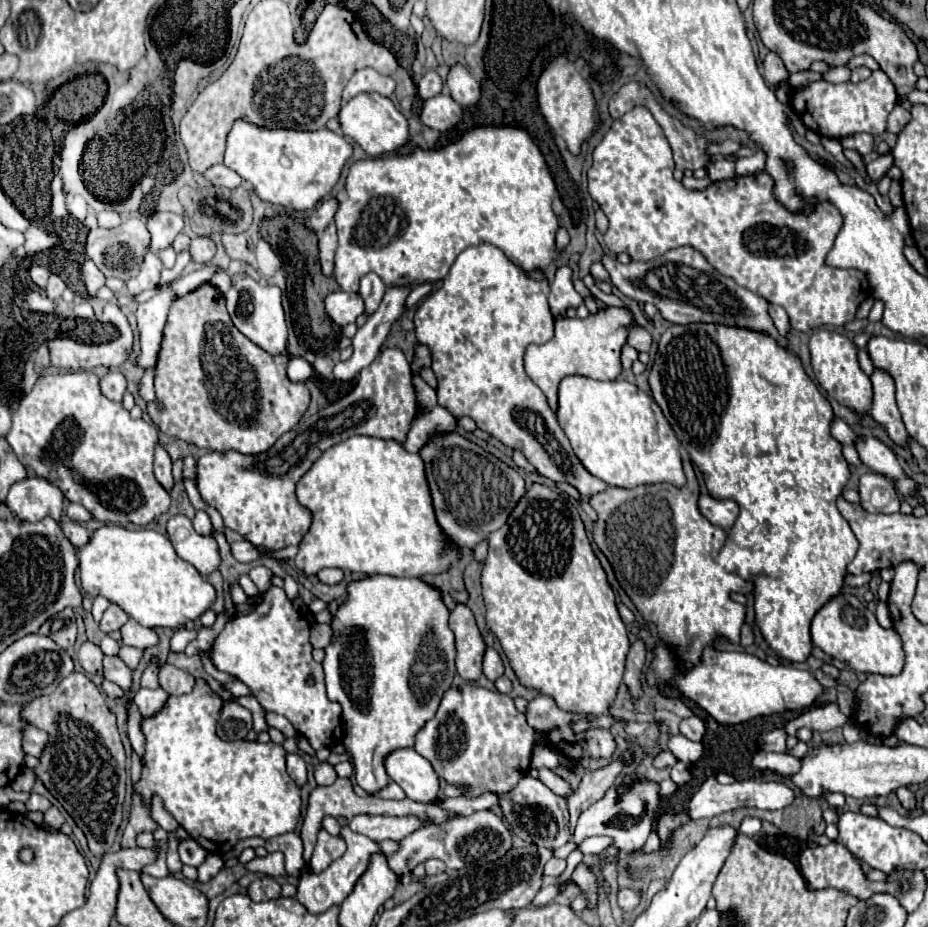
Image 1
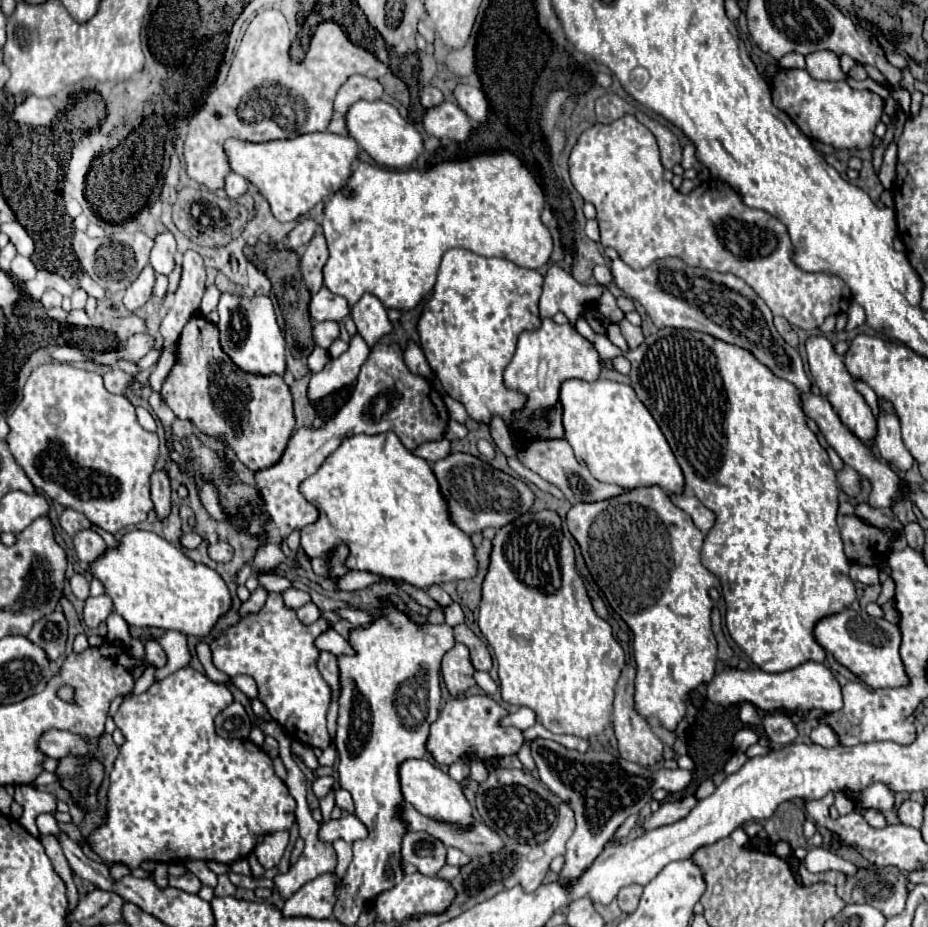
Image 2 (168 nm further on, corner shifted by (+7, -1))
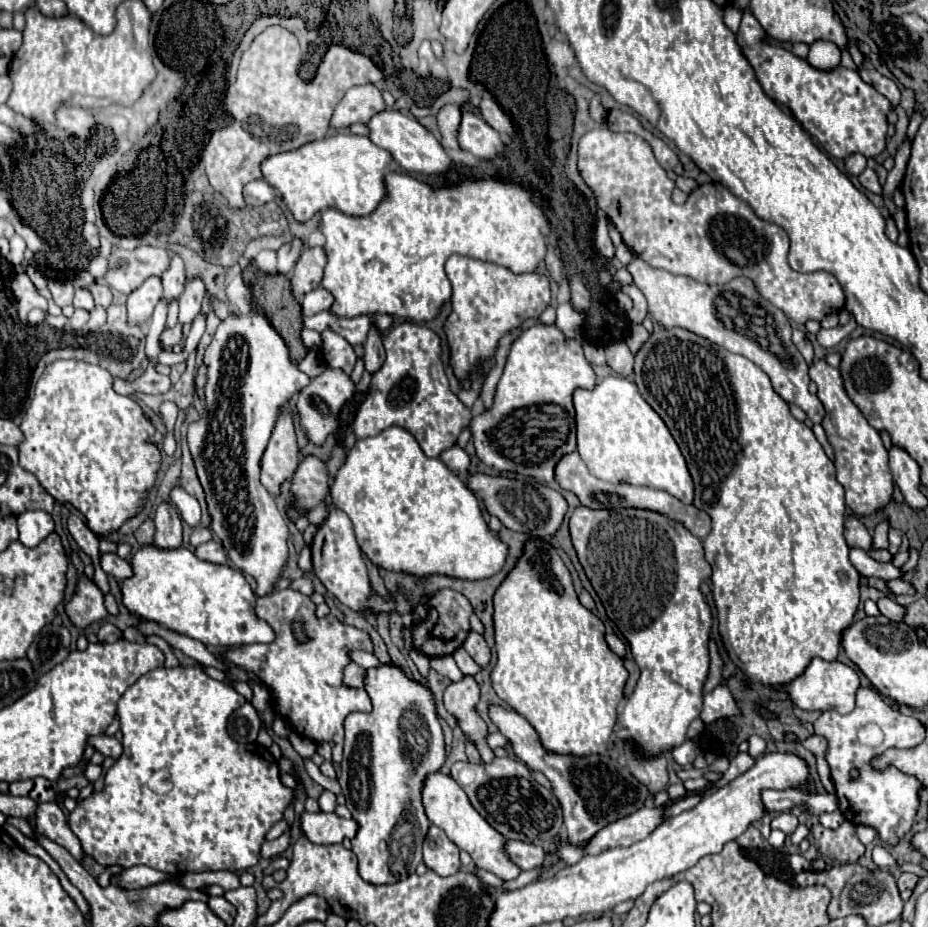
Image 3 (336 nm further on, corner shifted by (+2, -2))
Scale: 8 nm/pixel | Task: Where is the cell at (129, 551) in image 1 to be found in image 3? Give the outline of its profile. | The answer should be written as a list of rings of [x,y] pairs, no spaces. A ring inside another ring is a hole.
[[[144,544],[130,564],[134,574],[120,582],[120,590],[122,602],[132,614],[200,640],[206,646],[242,646],[274,640],[272,628],[254,614],[256,598],[242,572],[200,560],[188,548],[164,550],[154,544]]]

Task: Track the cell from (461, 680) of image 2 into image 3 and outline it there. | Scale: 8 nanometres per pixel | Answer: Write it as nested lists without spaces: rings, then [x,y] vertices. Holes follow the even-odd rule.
[[[464,676],[458,682],[452,682],[444,692],[444,706],[450,714],[456,716],[462,732],[474,740],[474,746],[478,748],[484,762],[494,760],[494,752],[486,744],[486,724],[476,714],[474,706],[480,698],[480,688],[472,676]]]

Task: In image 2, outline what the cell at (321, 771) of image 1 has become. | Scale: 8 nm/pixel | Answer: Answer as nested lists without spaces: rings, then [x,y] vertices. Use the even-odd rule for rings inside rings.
[[[317,777],[313,783],[313,793],[317,795],[317,799],[323,799],[333,789],[333,783],[335,783],[333,777]]]

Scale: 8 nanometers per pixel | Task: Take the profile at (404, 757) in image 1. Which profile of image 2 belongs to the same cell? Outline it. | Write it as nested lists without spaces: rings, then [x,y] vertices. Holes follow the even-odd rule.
[[[413,759],[413,761],[405,761],[401,765],[401,791],[407,803],[411,803],[419,813],[441,821],[441,823],[451,823],[463,829],[469,829],[475,823],[475,817],[471,813],[471,805],[463,795],[463,789],[457,781],[453,781],[443,769],[439,769],[437,765],[429,763],[427,759]]]

